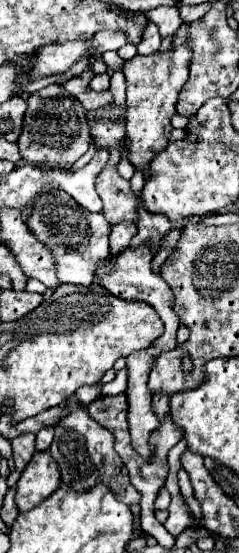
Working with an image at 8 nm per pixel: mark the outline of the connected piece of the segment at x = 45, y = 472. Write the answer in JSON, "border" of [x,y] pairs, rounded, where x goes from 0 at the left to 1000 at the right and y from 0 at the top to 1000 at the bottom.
{"border":[[[159,816],[92,852],[67,877],[67,913],[117,924],[226,892],[251,877],[251,848],[201,816]]]}

